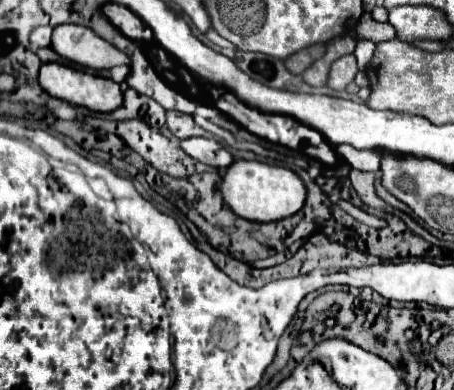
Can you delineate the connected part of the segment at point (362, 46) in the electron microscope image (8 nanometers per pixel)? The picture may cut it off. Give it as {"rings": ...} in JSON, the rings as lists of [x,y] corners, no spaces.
{"rings":[[[359,39],[357,41],[357,45],[353,54],[357,59],[357,65],[360,71],[365,71],[368,68],[375,49],[376,44],[370,40]]]}

